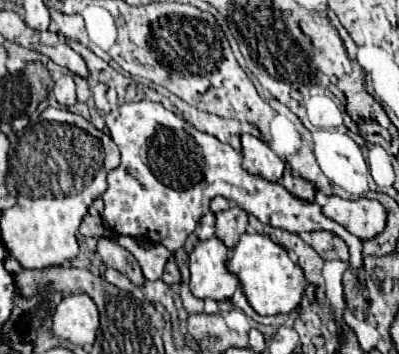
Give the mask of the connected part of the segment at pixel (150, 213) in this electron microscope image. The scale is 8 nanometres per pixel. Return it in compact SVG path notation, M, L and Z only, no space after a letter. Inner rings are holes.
M138 101L120 105L110 111L106 125L110 129L110 137L122 153L122 163L118 169L108 173L108 189L102 195L106 205L104 221L118 235L148 239L164 245L168 251L176 251L194 231L198 219L208 213L210 201L216 195L226 195L226 199L232 199L238 207L272 227L290 233L336 233L350 249L350 267L356 275L362 275L362 241L358 237L328 219L316 203L292 197L280 183L248 175L242 169L242 155L238 151L220 143L216 137L198 131L182 117L164 109L160 103Z

